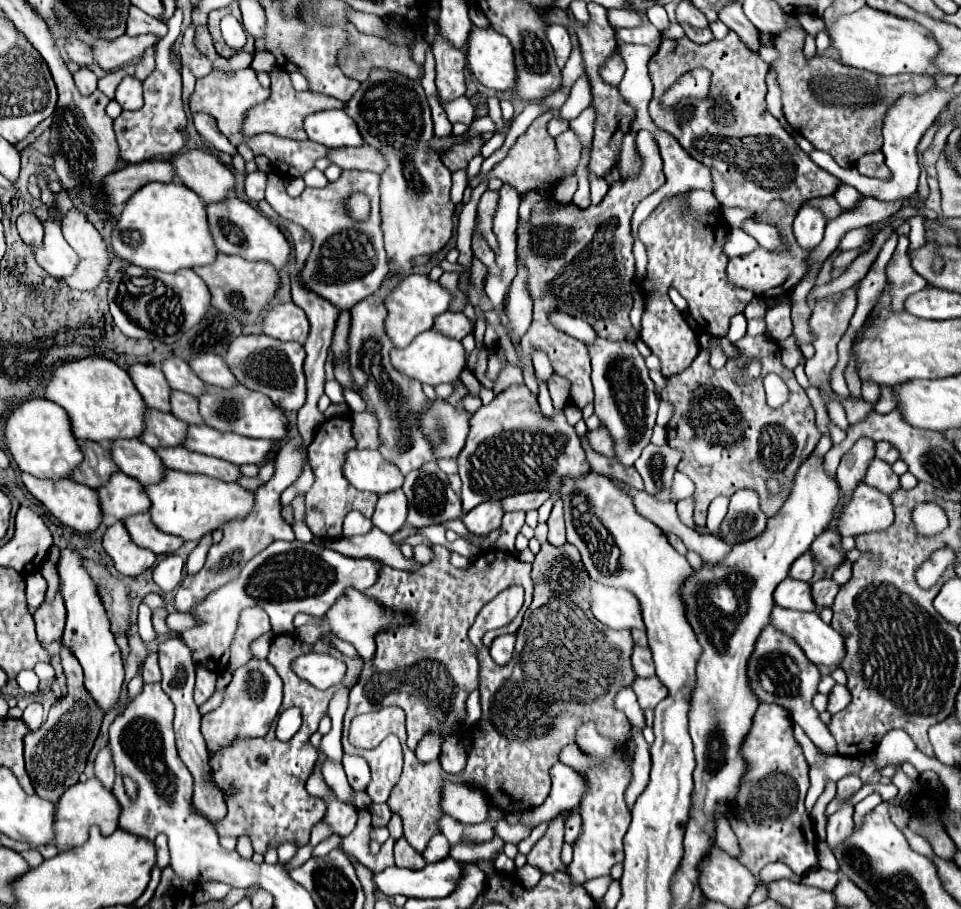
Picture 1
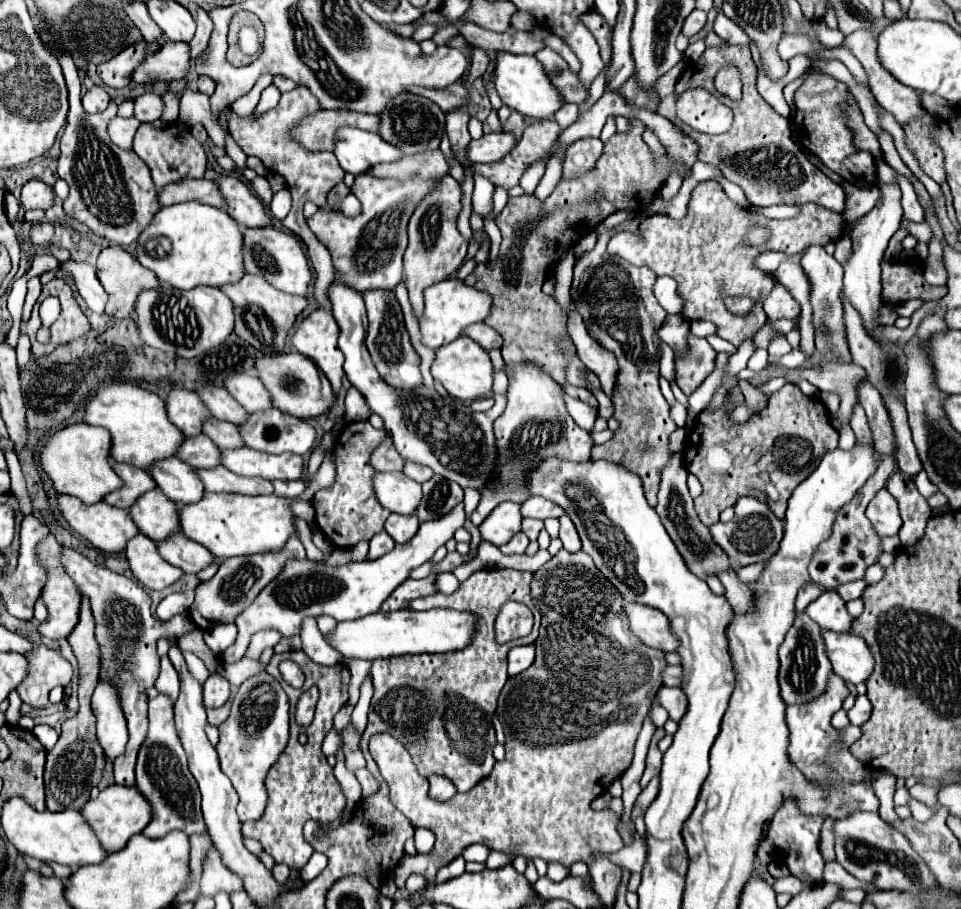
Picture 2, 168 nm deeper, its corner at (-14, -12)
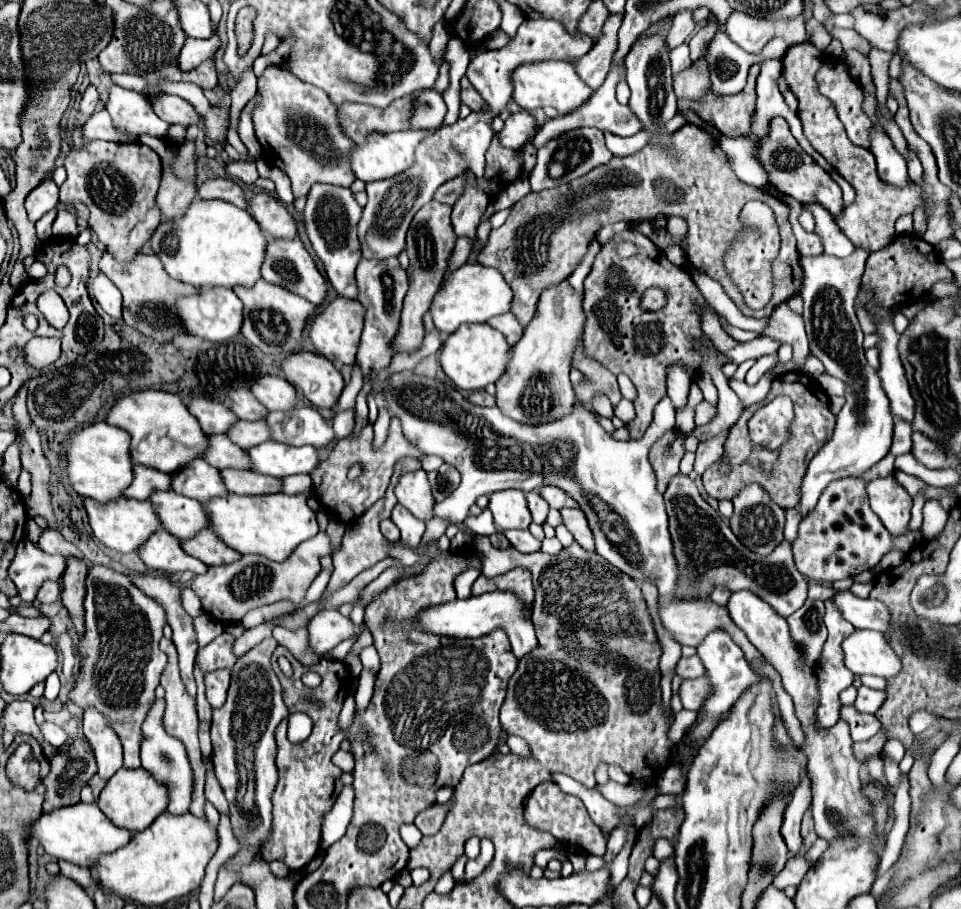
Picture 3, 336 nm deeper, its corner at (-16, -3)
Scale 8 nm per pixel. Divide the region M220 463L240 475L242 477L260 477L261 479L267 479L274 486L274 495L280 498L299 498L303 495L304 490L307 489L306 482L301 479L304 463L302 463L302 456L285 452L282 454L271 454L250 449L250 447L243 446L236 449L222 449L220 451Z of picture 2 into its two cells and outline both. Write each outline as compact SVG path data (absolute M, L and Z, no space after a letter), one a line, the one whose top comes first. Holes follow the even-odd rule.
M247 446L222 449L220 453L221 465L242 477L260 477L270 482L302 477L303 459L294 453L271 454Z
M303 479L295 480L275 480L271 482L274 486L274 495L280 498L299 498L307 489Z

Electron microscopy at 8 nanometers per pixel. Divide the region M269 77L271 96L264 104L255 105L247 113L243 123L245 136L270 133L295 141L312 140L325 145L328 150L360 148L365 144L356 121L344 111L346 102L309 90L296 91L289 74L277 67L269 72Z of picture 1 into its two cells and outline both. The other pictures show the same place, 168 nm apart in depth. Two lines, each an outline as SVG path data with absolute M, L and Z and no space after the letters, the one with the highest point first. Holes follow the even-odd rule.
M276 67L269 72L269 77L271 77L271 96L264 104L255 105L247 113L243 123L245 136L270 133L295 141L308 140L308 134L304 130L304 120L308 115L325 110L345 109L346 102L339 101L339 99L309 90L296 91L285 70Z
M325 110L311 113L304 120L308 140L329 149L360 148L365 142L358 125L344 110Z

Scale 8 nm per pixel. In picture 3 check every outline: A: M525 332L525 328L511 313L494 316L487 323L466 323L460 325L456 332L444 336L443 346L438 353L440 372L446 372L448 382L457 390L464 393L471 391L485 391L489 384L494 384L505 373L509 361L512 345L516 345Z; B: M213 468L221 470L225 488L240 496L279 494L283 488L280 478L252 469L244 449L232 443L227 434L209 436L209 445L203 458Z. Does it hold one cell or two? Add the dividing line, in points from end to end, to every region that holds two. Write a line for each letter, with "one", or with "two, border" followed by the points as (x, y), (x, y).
A: two, border (487, 323), (495, 327), (511, 345)
B: two, border (253, 469), (230, 467), (221, 470)

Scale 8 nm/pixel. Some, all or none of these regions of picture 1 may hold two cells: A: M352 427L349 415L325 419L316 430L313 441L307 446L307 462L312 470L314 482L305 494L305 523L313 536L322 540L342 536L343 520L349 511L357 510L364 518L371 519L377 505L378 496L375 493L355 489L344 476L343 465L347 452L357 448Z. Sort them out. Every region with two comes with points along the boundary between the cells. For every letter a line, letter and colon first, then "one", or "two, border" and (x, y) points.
A: one

